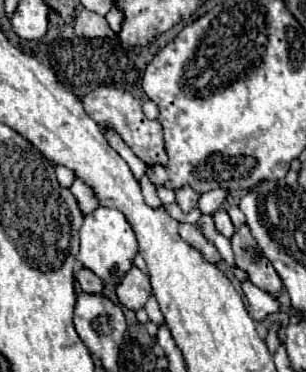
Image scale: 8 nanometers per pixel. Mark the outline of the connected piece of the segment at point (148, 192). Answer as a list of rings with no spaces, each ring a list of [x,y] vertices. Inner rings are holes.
[[[143,176],[143,180],[141,180],[141,188],[143,188],[143,198],[145,198],[145,202],[147,202],[151,208],[159,208],[159,206],[161,206],[161,200],[157,198],[155,186],[149,182],[147,176]]]

